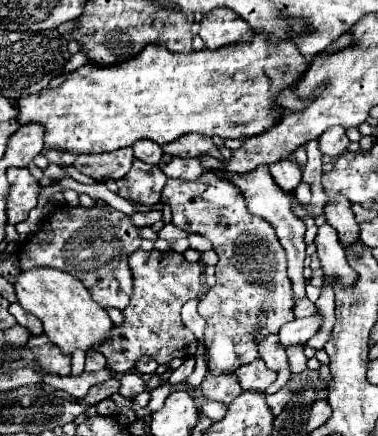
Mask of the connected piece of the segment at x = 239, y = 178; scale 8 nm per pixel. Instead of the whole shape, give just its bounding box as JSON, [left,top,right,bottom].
[229,167,307,301]

